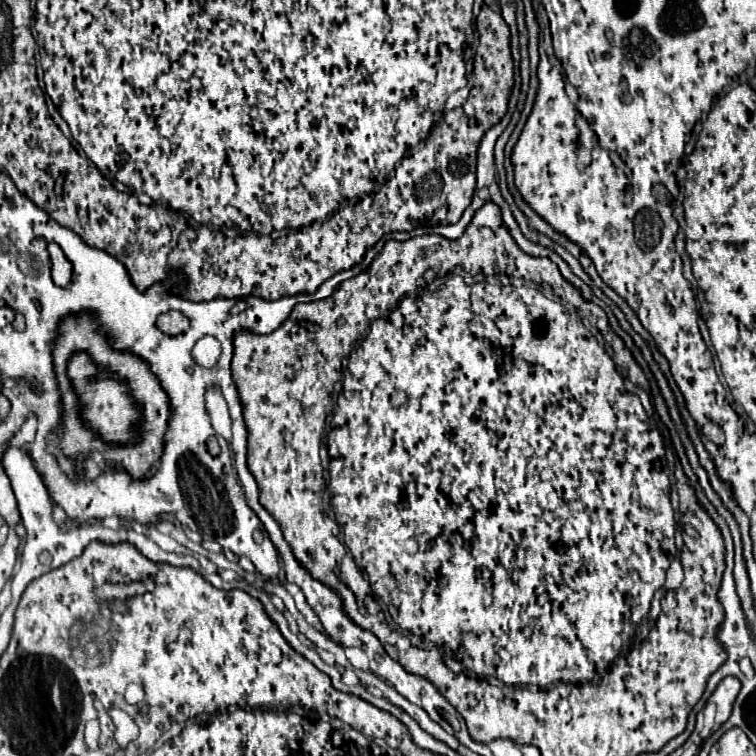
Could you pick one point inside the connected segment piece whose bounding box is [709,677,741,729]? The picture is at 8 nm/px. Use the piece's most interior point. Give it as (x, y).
(724, 695)

